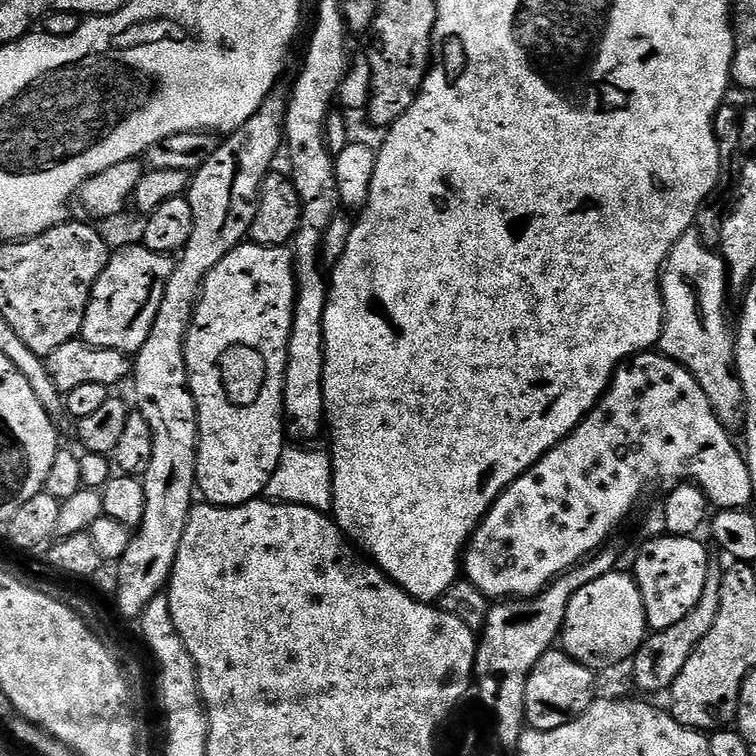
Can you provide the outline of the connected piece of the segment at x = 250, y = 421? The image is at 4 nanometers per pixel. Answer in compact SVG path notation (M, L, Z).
M251 242L239 244L234 250L230 250L230 254L226 254L226 258L222 258L222 262L218 262L218 266L214 266L214 270L210 270L210 274L204 280L204 289L200 291L200 301L196 304L196 313L193 314L192 323L188 326L188 337L184 343L184 357L186 358L186 366L188 367L188 389L192 391L192 397L196 403L198 426L200 427L198 450L196 451L196 486L199 495L203 497L207 503L216 505L217 508L234 508L237 504L248 504L252 500L261 499L261 497L267 493L268 483L274 474L274 470L278 470L278 462L282 458L282 454L284 453L284 449L286 447L286 429L284 427L284 375L286 374L286 362L288 361L288 343L290 342L290 330L292 329L292 315L295 314L295 312L296 273L294 271L292 253L287 247L267 248L261 244L254 244Z

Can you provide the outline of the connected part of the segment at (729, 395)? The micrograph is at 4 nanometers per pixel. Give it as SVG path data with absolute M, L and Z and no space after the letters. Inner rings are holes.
M696 230L678 238L670 250L668 262L660 277L660 293L664 295L664 329L658 345L663 355L678 362L702 386L702 394L710 398L710 406L722 427L740 430L744 427L746 401L744 387L735 370L736 341L734 328L728 325L728 268L719 251L704 245Z

